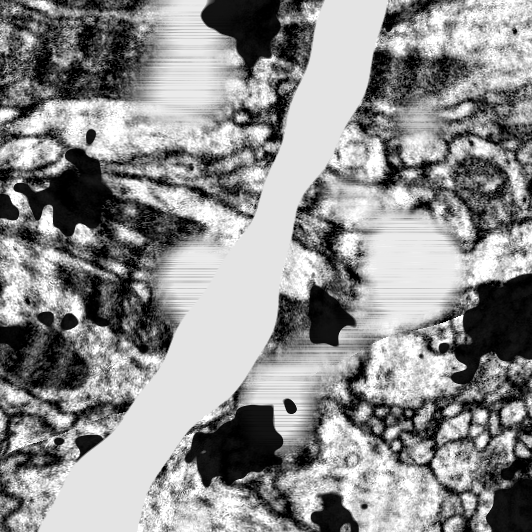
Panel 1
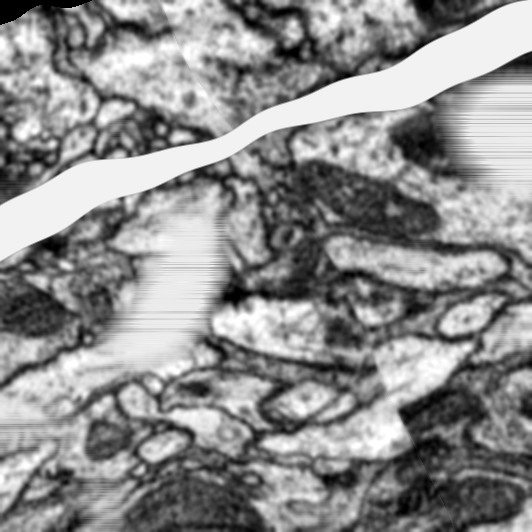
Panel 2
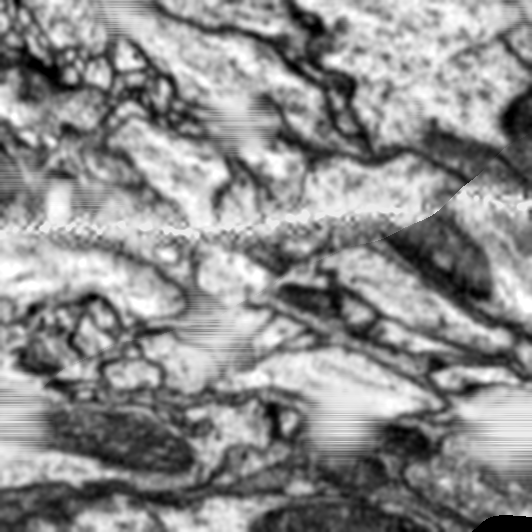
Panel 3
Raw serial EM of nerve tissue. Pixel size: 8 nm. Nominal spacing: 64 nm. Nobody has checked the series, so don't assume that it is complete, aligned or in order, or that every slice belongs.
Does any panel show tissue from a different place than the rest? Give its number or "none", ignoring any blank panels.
none

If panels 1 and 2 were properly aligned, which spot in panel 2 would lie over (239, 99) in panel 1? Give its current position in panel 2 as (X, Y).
(305, 481)

